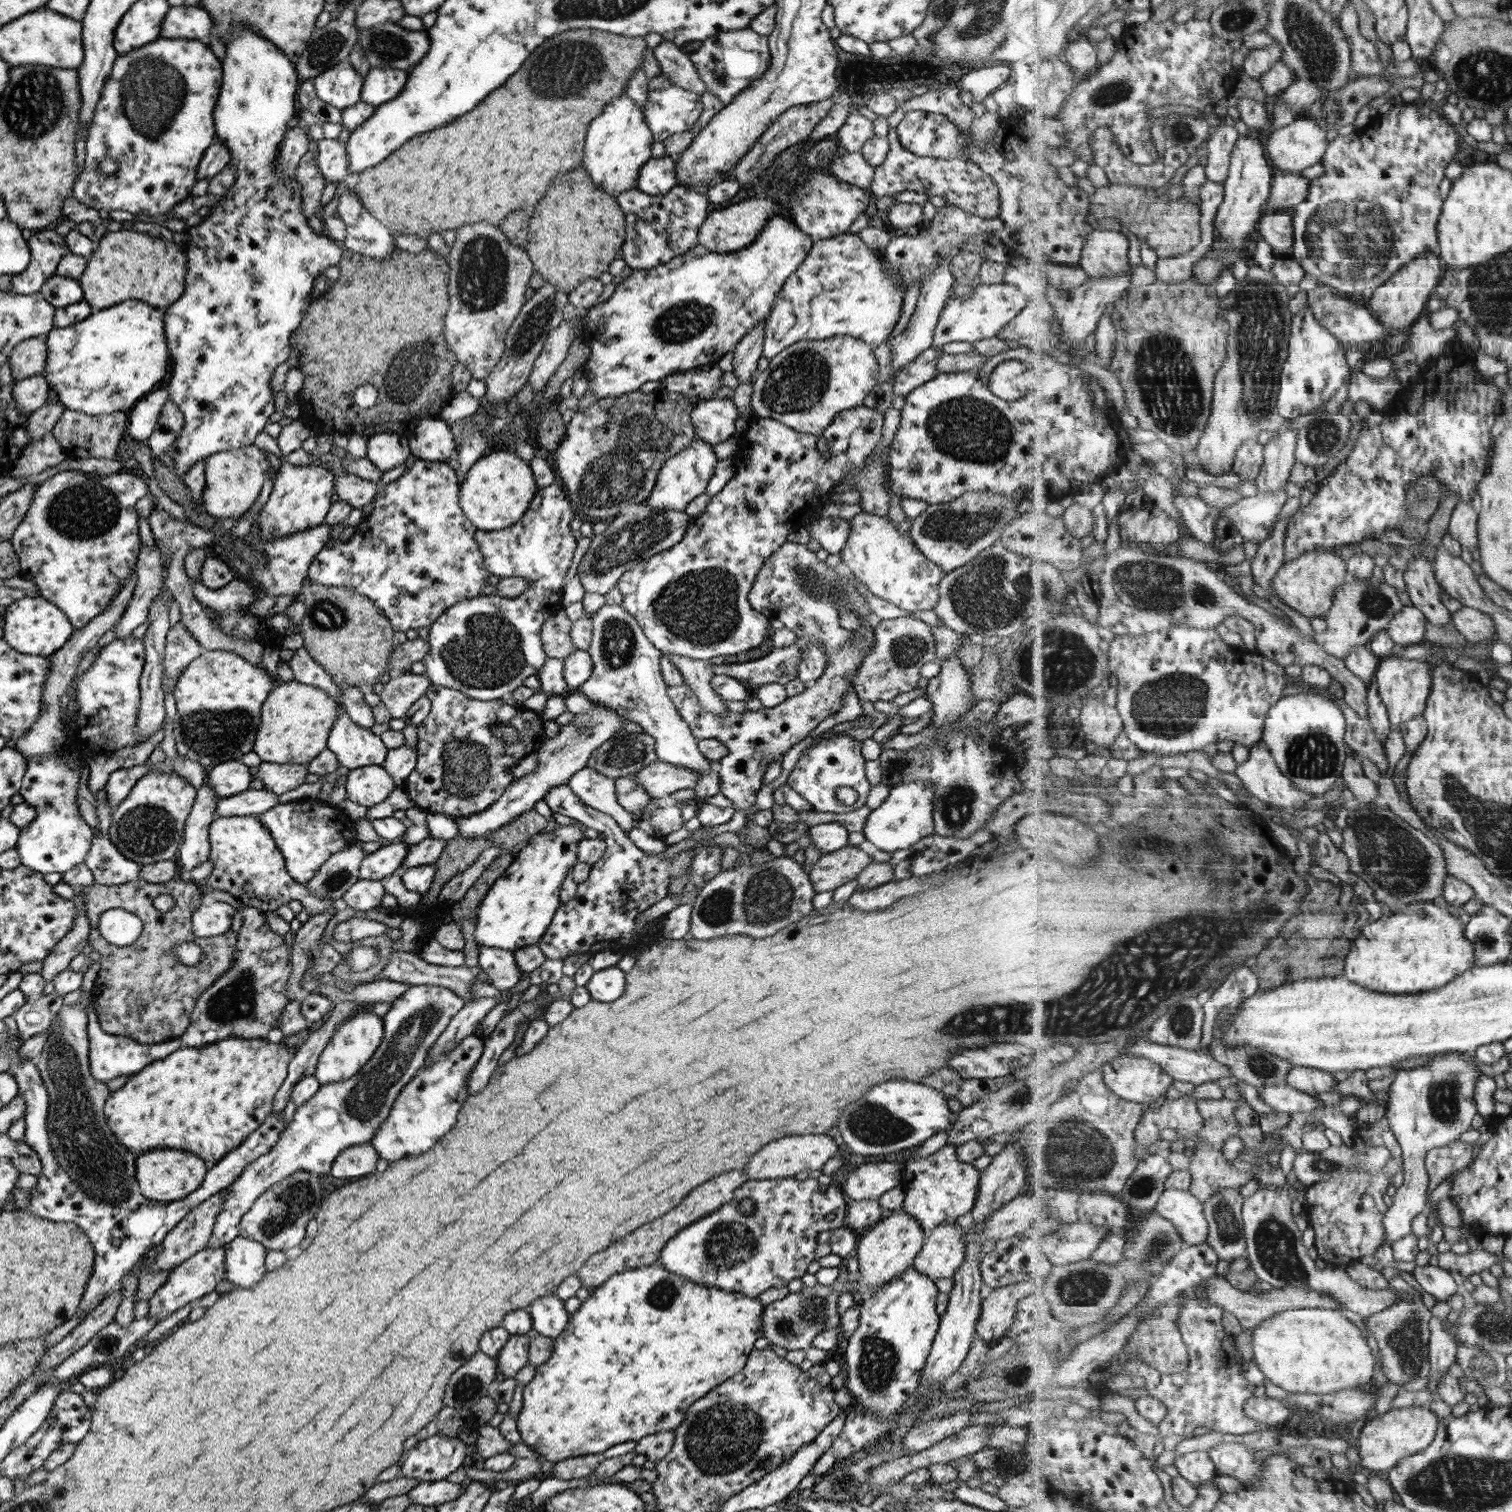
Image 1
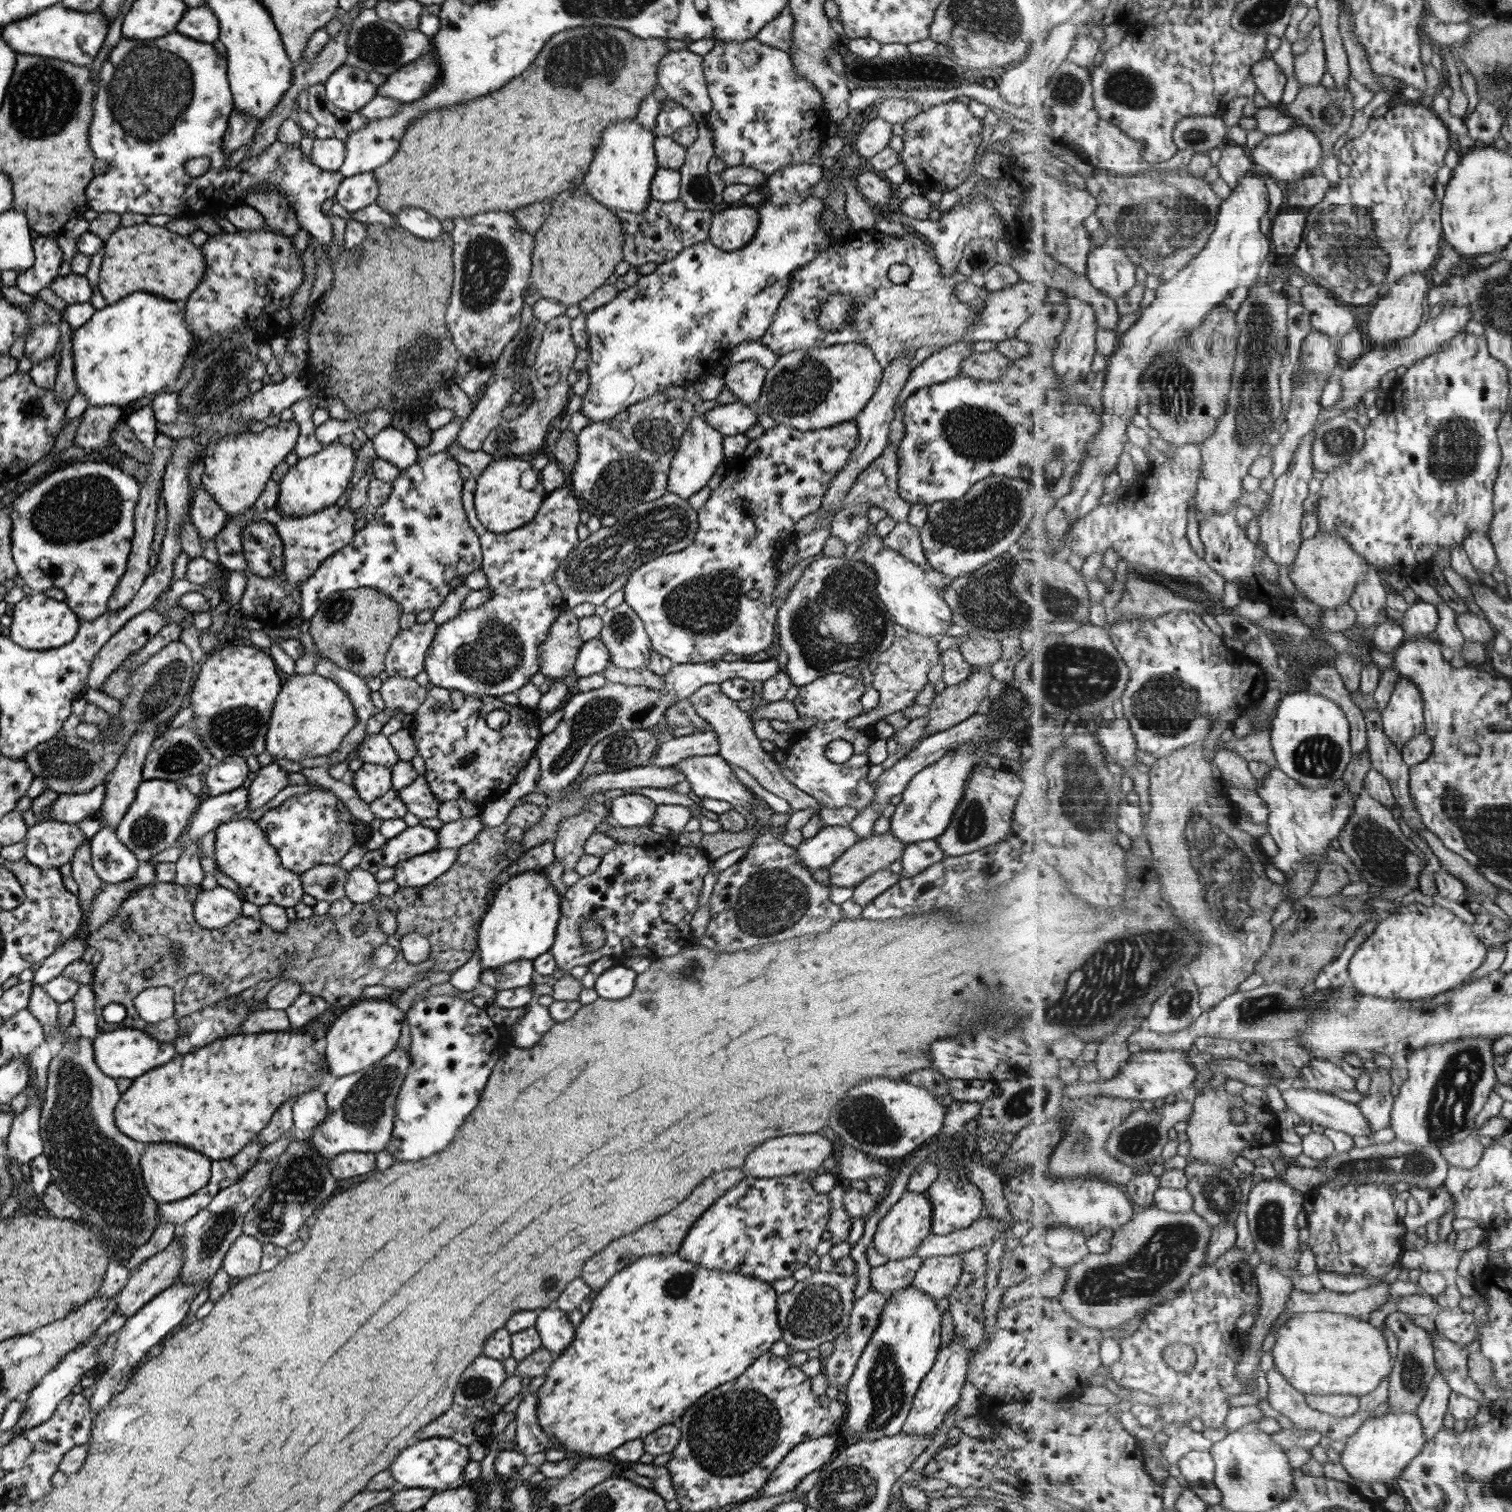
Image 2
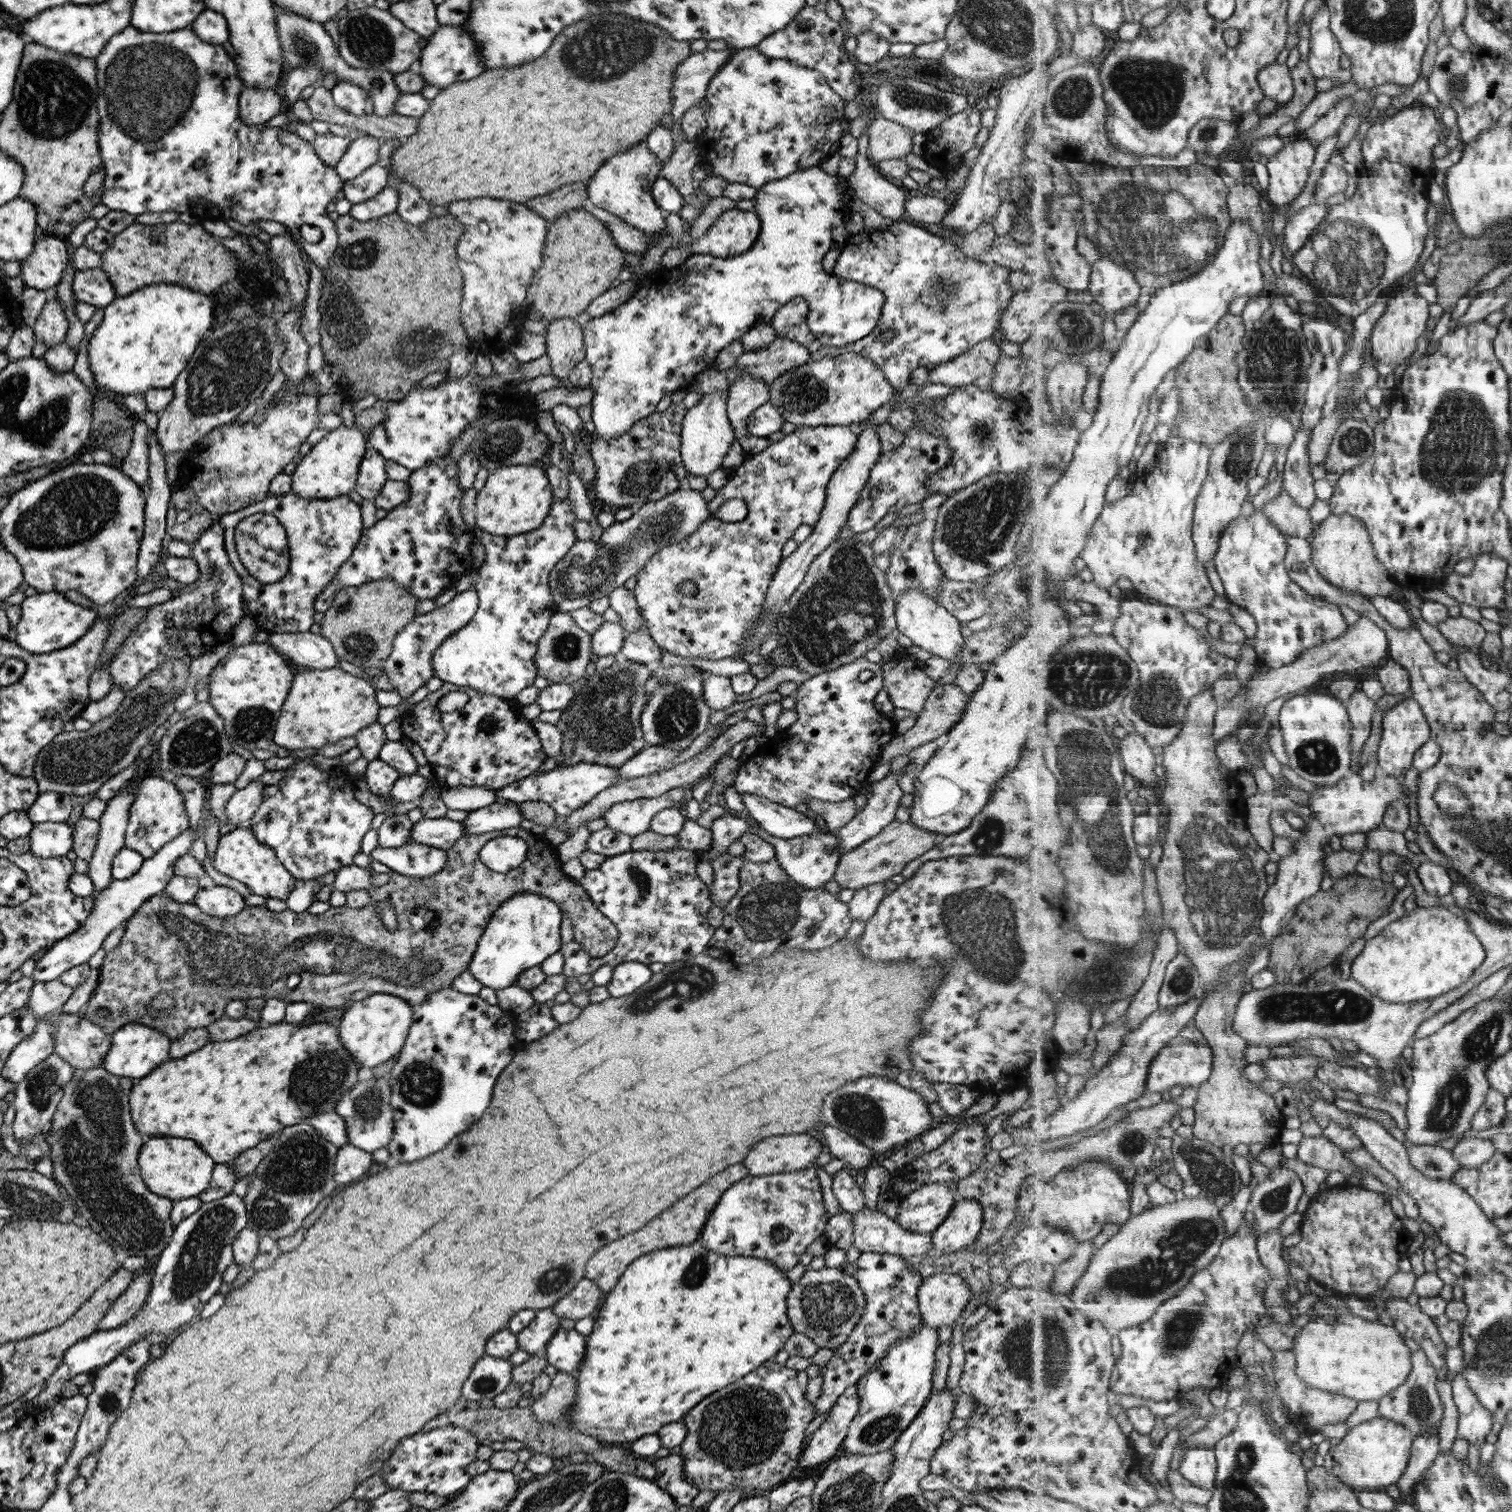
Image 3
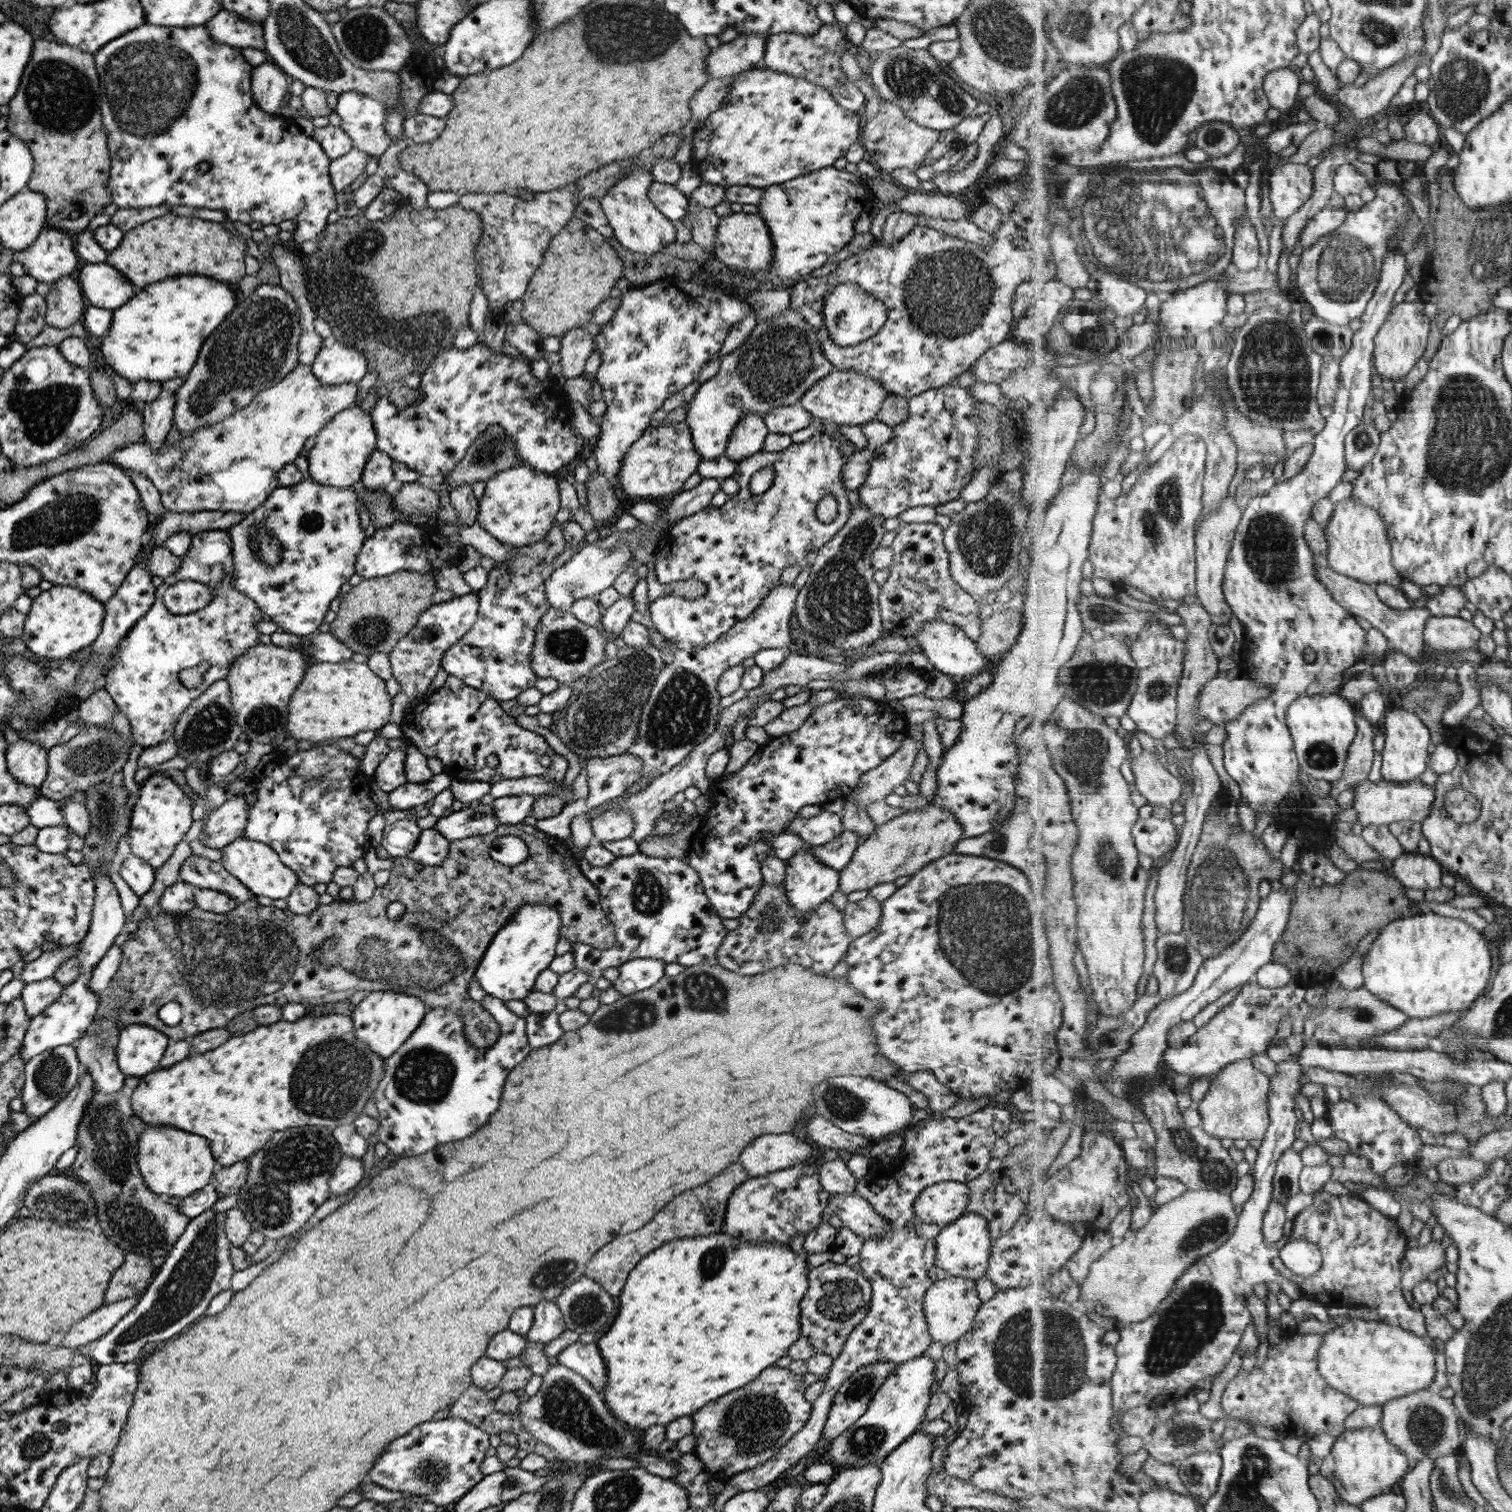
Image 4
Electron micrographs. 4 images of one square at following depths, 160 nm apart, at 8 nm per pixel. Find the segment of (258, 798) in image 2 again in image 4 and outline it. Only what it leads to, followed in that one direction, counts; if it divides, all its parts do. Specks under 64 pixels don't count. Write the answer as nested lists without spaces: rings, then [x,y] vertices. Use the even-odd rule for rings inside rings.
[[[241,794],[213,808],[206,816],[202,836],[198,836],[197,842],[204,840],[203,845],[207,848],[220,850],[232,840],[241,837],[246,825],[247,809],[248,806]]]

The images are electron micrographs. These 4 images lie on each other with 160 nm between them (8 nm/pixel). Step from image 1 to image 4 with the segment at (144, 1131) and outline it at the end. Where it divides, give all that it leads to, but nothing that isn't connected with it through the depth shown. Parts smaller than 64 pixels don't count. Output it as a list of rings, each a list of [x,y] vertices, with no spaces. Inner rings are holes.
[[[328,1014],[313,1018],[303,1016],[293,1022],[279,1020],[257,1025],[244,1035],[231,1036],[211,1052],[189,1054],[181,1062],[144,1074],[129,1095],[130,1108],[143,1126],[163,1124],[205,1136],[216,1164],[226,1167],[259,1150],[271,1139],[273,1132],[301,1126],[332,1130],[335,1126],[353,1124],[380,1081],[382,1063],[383,1058],[357,1040],[349,1016]],[[275,1072],[283,1072],[285,1076],[271,1084]]]

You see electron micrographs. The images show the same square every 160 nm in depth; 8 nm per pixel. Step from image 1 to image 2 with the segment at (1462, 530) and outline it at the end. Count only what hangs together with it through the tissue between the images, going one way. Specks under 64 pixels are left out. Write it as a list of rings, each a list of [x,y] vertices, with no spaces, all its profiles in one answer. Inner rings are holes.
[[[1479,531],[1469,533],[1463,545],[1476,570],[1487,574],[1491,574],[1495,570],[1498,558],[1489,536]]]

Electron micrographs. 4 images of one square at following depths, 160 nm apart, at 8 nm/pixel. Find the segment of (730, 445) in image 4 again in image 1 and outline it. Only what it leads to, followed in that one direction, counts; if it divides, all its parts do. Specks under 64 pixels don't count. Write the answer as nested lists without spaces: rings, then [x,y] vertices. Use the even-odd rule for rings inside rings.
[[[757,323],[743,335],[733,347],[732,373],[738,378],[739,383],[751,383],[751,375],[755,372],[756,362],[761,358],[762,338],[764,323]]]

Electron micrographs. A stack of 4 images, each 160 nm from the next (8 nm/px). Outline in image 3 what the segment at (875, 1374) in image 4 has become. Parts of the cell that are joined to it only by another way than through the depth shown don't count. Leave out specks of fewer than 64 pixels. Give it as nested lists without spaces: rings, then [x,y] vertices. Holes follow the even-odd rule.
[[[852,1384],[837,1398],[828,1410],[827,1417],[816,1429],[798,1456],[798,1466],[804,1471],[818,1464],[826,1464],[839,1454],[849,1423],[859,1406],[856,1384]]]

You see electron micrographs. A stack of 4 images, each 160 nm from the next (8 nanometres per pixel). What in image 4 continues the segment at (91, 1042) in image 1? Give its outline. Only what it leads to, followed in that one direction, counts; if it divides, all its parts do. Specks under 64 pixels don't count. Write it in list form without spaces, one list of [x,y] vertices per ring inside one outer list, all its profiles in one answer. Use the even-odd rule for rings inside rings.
[[[126,1025],[113,1046],[116,1065],[125,1077],[142,1077],[157,1068],[169,1043],[168,1037],[149,1025]]]

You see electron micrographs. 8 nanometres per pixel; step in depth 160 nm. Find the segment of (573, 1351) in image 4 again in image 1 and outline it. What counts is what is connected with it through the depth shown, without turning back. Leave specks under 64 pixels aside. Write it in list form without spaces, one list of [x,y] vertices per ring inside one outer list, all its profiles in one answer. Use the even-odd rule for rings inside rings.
[[[554,1294],[541,1296],[527,1307],[527,1311],[532,1318],[532,1329],[551,1340],[561,1334],[570,1317],[565,1310],[564,1300]]]

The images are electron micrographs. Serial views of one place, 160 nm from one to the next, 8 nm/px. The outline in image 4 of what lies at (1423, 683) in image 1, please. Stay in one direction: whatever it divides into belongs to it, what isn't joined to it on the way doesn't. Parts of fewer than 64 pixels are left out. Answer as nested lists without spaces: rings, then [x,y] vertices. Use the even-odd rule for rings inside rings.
[[[1392,705],[1383,720],[1381,731],[1385,734],[1386,743],[1382,750],[1382,779],[1393,784],[1412,783],[1419,780],[1419,776],[1428,768],[1430,758],[1429,748],[1431,748],[1431,732],[1423,724],[1423,720],[1409,712],[1403,710],[1398,705]]]

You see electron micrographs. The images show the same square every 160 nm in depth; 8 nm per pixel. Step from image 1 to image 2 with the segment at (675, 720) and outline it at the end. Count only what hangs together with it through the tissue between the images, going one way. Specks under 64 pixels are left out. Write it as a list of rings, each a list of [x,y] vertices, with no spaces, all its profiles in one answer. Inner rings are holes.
[[[627,604],[607,609],[601,616],[598,638],[609,653],[609,664],[625,671],[647,667],[652,650],[642,620]],[[719,755],[685,757],[675,766],[697,798],[725,800],[732,806],[737,804],[750,810],[758,802],[747,788],[739,784],[730,767]]]

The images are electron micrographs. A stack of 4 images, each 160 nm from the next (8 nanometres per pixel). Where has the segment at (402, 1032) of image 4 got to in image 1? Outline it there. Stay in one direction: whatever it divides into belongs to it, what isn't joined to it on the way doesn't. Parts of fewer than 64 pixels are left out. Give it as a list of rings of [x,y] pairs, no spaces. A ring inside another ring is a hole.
[[[364,1007],[359,1008],[353,1016],[346,1018],[337,1025],[325,1048],[319,1053],[313,1071],[314,1077],[320,1086],[352,1077],[371,1058],[373,1051],[381,1042],[382,1036],[383,1023],[381,1017]]]

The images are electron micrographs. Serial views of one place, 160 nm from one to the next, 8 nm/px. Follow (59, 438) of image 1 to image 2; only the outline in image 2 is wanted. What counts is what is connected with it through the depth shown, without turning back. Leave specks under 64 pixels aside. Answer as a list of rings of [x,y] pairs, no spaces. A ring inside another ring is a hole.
[[[88,405],[80,415],[79,426],[72,442],[85,452],[99,452],[108,444],[107,440],[110,439],[110,433],[117,422],[123,419],[121,409],[113,405]]]

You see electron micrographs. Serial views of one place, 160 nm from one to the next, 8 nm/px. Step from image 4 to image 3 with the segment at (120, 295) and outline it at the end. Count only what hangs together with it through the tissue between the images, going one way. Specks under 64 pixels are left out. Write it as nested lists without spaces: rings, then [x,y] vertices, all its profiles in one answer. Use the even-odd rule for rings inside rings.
[[[99,267],[75,270],[72,279],[71,291],[77,303],[104,307],[116,298],[107,275]]]

